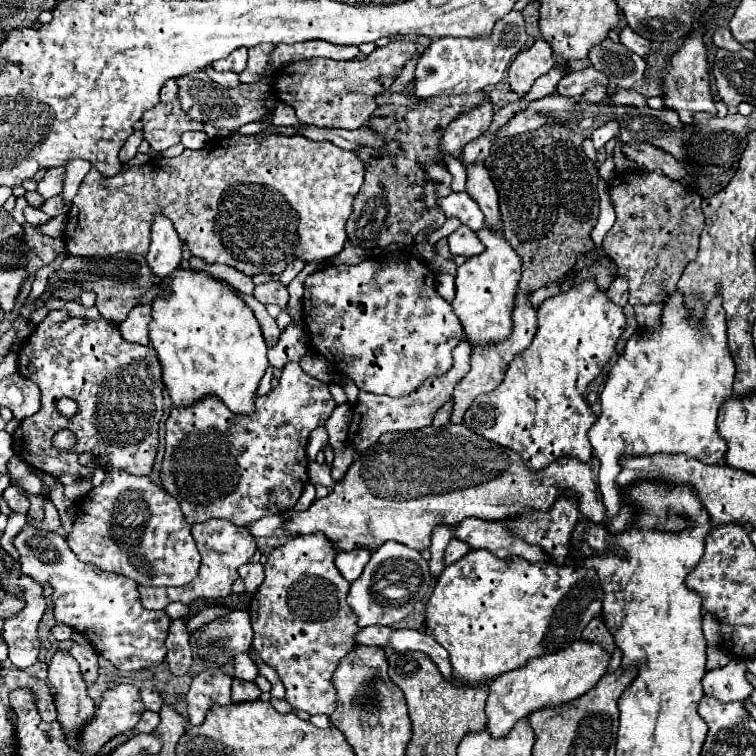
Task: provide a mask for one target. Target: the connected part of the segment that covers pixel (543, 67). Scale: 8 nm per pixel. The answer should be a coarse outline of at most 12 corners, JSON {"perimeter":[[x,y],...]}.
{"perimeter":[[536,40],[508,68],[518,96],[554,68],[552,48]]}

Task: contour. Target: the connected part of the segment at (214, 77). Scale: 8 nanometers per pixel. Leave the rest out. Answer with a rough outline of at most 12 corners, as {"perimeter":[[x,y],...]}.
{"perimeter":[[212,66],[204,68],[212,82],[226,88],[240,84],[234,72],[216,72]]}

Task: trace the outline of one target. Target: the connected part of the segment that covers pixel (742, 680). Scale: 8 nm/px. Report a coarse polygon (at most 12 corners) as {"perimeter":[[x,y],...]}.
{"perimeter":[[746,660],[706,672],[704,694],[744,702],[752,694]]}

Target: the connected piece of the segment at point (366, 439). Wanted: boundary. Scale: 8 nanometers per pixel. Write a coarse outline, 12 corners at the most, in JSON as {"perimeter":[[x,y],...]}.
{"perimeter":[[468,340],[454,366],[410,396],[360,392],[348,440],[356,452],[384,432],[430,426],[470,370]]}

